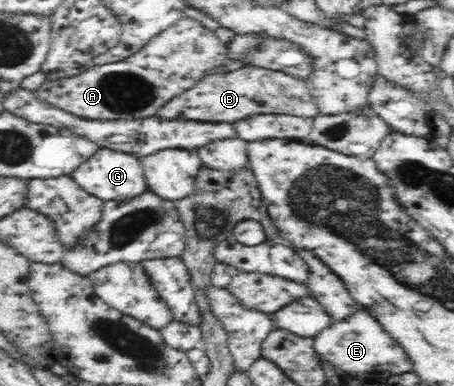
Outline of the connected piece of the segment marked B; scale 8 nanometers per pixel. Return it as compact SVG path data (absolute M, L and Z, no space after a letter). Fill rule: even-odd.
M245 66L233 72L205 76L191 90L167 102L157 112L157 116L167 118L167 120L203 120L203 122L207 120L237 122L253 114L273 114L273 112L293 114L293 116L315 116L319 112L317 112L317 106L313 104L313 96L309 94L305 81L292 75L287 76L286 73L280 71ZM277 82L279 82L279 90L277 90Z

